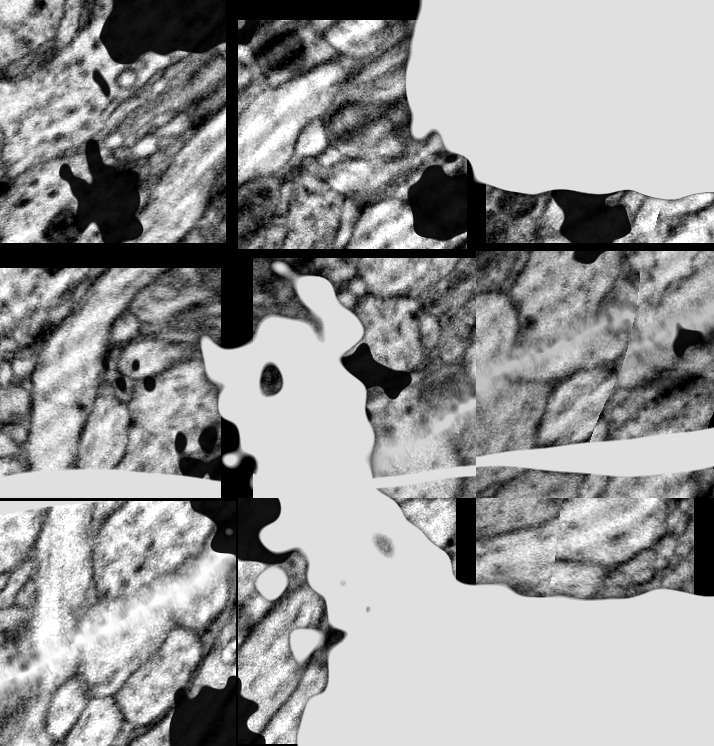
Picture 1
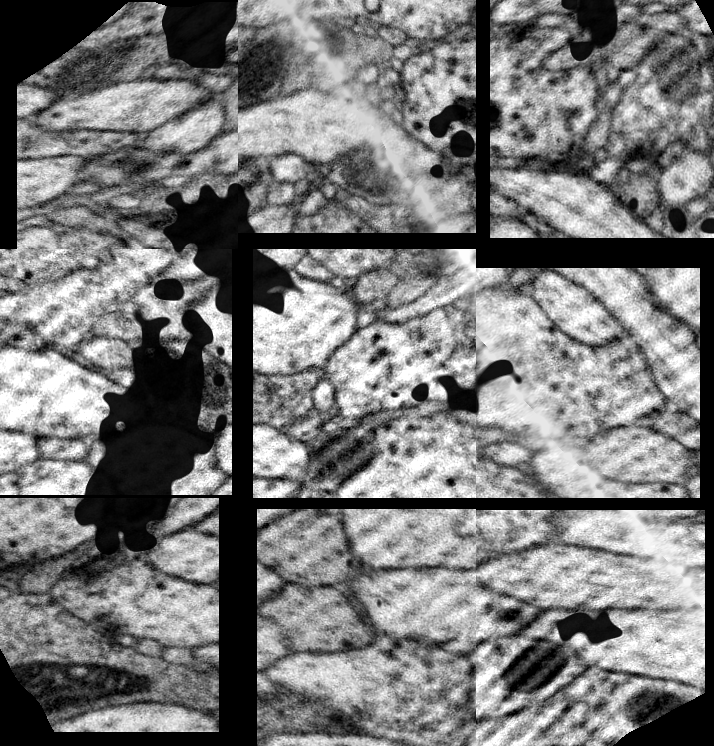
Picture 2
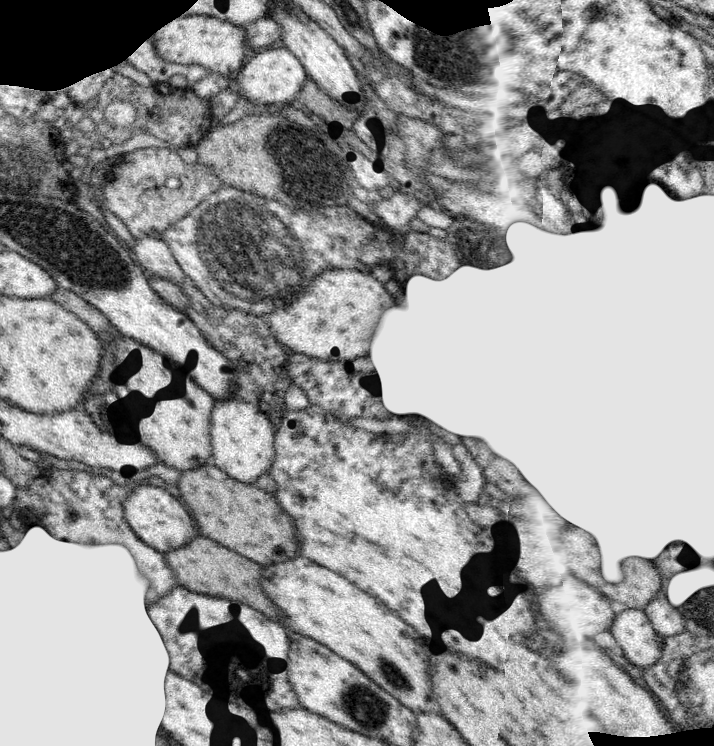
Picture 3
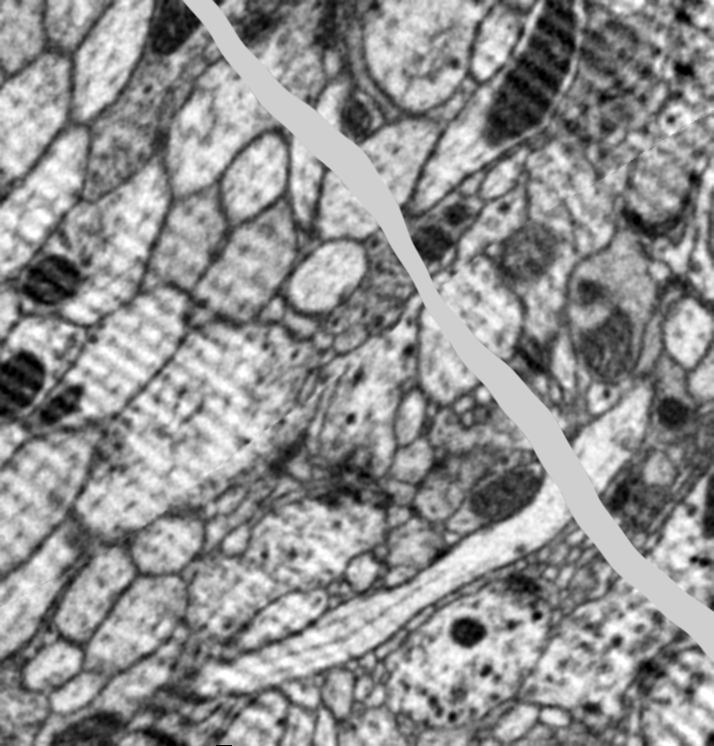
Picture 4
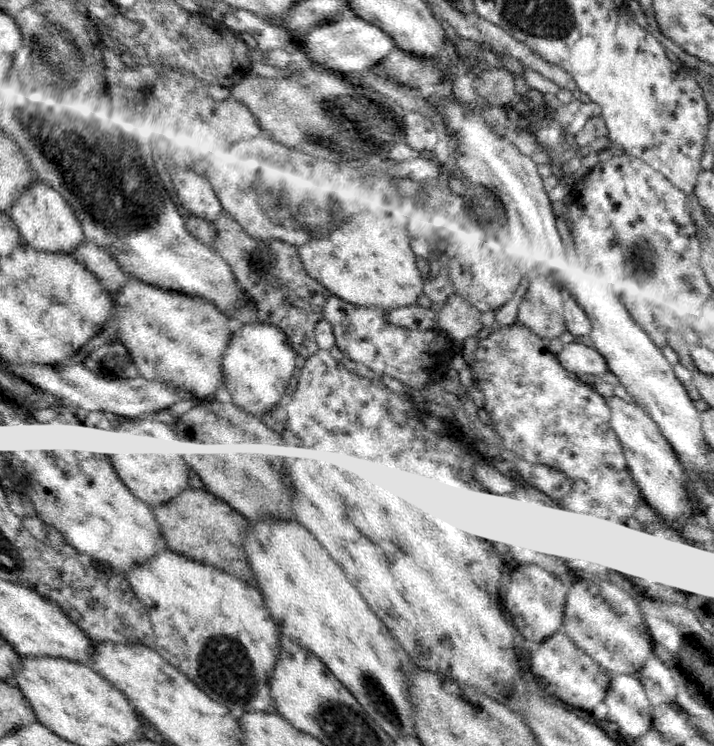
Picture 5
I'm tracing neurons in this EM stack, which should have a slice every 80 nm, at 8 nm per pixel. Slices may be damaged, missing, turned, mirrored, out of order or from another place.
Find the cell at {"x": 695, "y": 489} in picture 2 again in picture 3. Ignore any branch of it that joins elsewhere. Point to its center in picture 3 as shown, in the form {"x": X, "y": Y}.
{"x": 642, "y": 645}

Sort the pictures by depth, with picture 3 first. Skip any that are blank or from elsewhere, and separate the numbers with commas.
3, 5, 4, 1, 2

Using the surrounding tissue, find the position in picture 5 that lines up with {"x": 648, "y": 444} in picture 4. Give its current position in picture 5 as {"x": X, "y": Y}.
{"x": 476, "y": 92}

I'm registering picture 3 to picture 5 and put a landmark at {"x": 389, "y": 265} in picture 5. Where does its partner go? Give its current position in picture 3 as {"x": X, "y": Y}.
{"x": 361, "y": 311}

